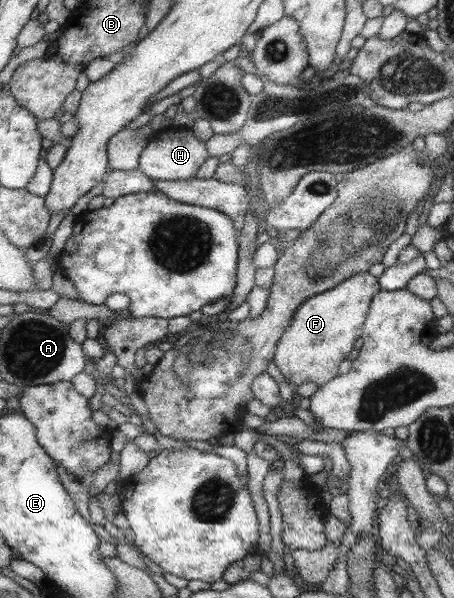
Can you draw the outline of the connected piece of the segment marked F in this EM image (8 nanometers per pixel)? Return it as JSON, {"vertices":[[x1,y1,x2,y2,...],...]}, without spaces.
{"vertices":[[360,273,338,286,309,298,295,312,294,320,284,331,273,361,292,387,312,383,320,389,340,376,340,366,354,350,354,342,362,336,371,302,382,287,379,278]]}

